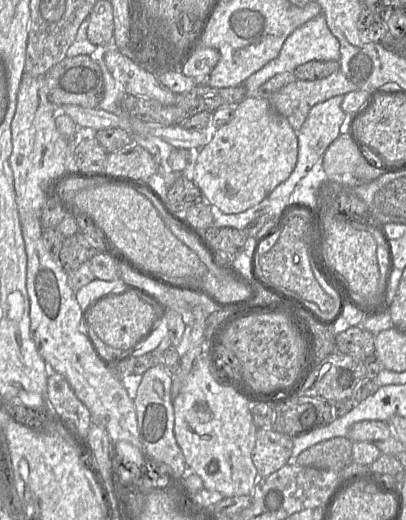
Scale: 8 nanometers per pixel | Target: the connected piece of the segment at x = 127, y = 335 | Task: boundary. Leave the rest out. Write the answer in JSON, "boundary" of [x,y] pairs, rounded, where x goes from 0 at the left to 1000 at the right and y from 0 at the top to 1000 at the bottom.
{"boundary":[[[318,556],[298,565],[246,573],[217,590],[207,606],[212,619],[261,663],[288,671],[320,671],[362,650],[382,631],[387,613],[401,608],[401,598]]]}

